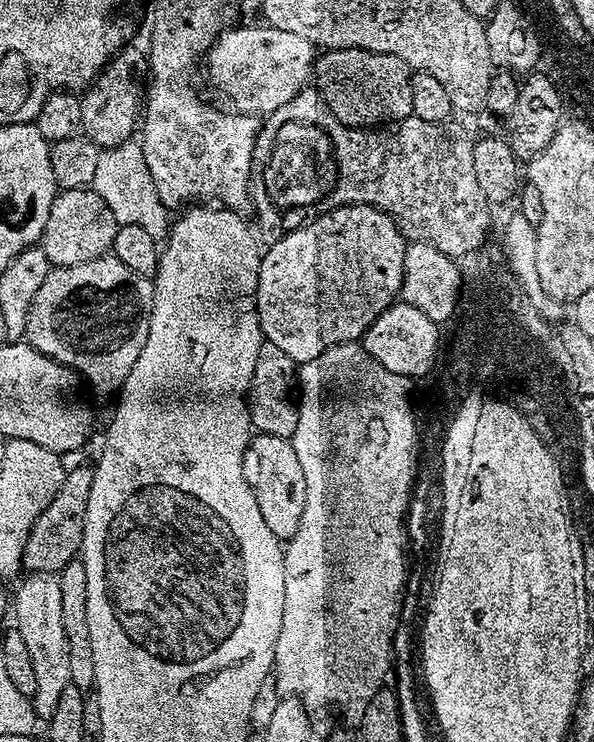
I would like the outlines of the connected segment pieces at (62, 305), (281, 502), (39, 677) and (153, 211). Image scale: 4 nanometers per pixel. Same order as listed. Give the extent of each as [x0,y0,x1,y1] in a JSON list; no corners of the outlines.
[[27,254,157,393],[250,432,306,542],[10,574,70,718],[94,150,170,234]]

